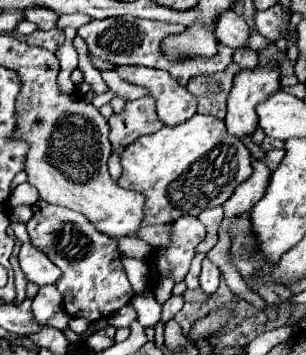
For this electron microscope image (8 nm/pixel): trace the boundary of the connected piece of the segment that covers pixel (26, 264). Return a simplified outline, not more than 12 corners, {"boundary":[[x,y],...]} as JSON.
{"boundary":[[31,243],[21,245],[19,263],[27,281],[55,285],[61,269]]}

